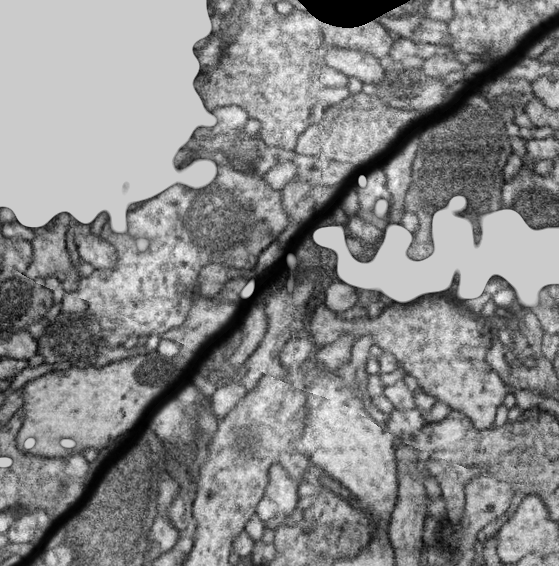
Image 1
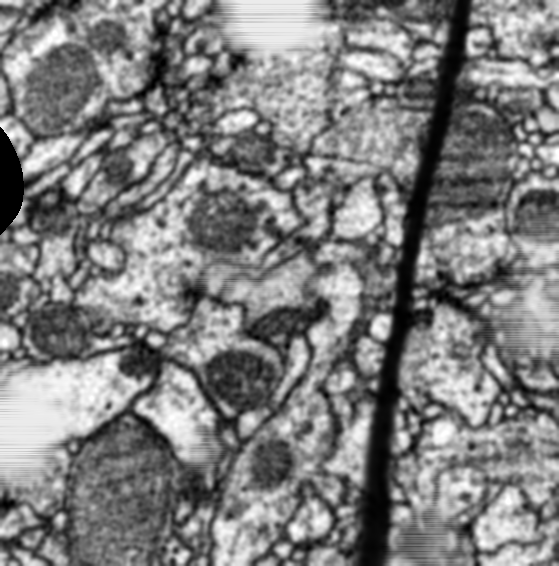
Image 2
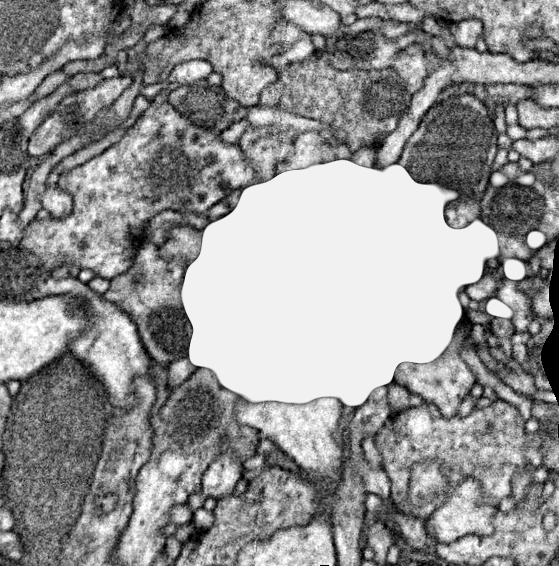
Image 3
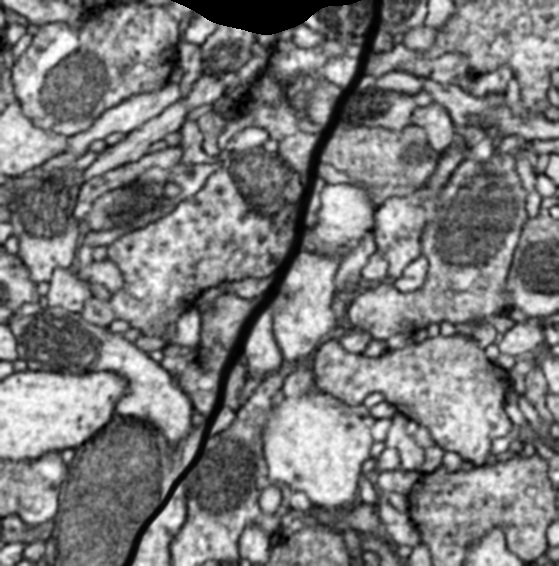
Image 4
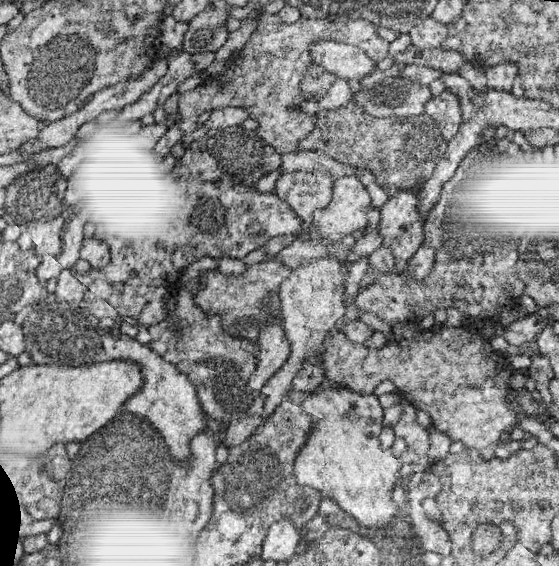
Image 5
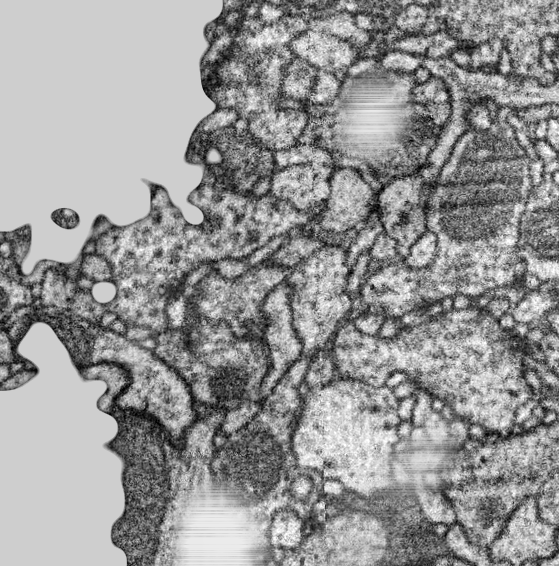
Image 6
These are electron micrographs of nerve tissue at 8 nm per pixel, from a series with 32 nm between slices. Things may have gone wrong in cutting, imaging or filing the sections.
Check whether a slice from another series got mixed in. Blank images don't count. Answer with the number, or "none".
none

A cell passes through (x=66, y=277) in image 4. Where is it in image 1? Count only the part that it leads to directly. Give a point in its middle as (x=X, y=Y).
(x=74, y=304)

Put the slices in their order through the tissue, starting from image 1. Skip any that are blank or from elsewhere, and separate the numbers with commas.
1, 2, 3, 5, 6, 4

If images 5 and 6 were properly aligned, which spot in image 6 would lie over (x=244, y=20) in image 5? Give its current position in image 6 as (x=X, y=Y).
(x=226, y=22)

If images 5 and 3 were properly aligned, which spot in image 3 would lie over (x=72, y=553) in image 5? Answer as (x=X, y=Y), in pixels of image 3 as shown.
(x=12, y=490)

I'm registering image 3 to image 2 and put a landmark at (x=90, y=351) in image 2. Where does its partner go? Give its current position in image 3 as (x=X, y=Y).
(x=34, y=293)

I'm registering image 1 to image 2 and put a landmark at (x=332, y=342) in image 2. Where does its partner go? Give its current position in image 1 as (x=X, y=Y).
(x=290, y=311)

